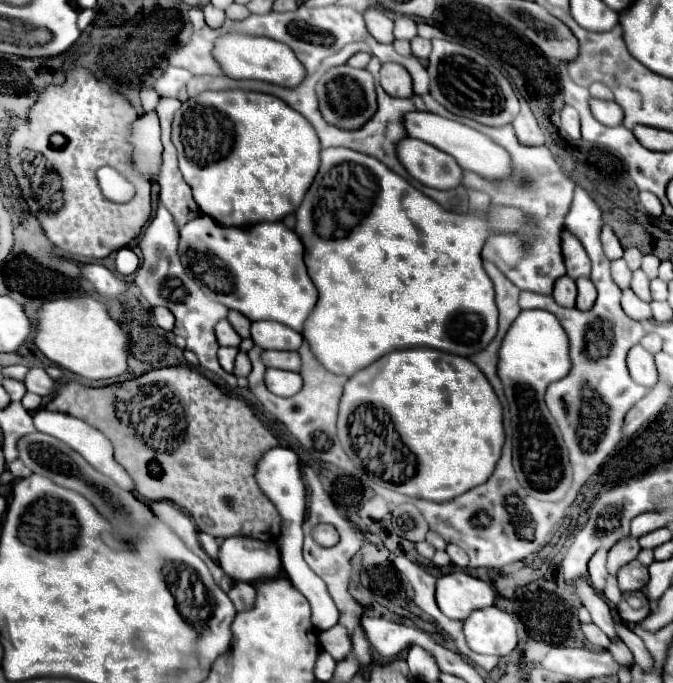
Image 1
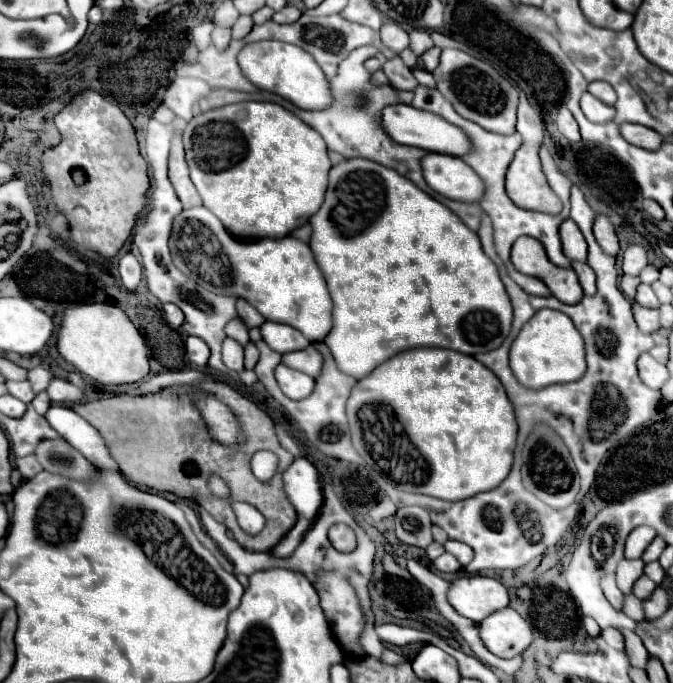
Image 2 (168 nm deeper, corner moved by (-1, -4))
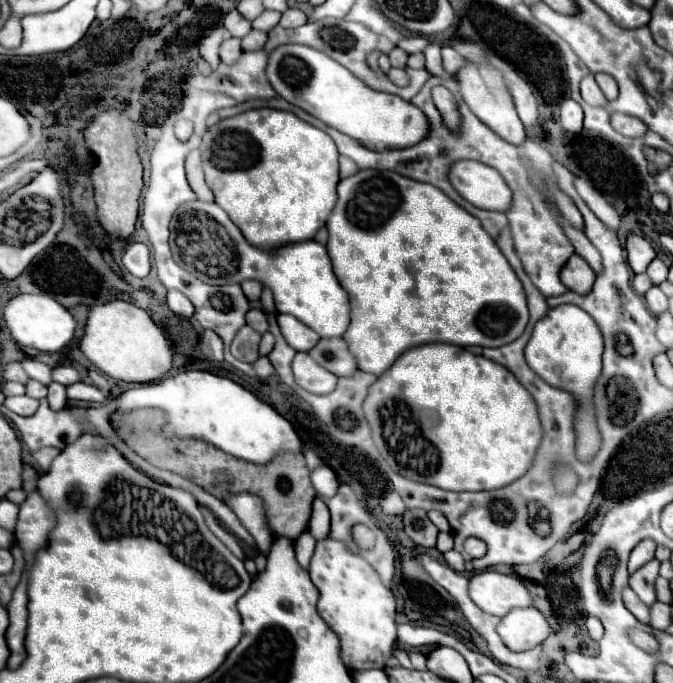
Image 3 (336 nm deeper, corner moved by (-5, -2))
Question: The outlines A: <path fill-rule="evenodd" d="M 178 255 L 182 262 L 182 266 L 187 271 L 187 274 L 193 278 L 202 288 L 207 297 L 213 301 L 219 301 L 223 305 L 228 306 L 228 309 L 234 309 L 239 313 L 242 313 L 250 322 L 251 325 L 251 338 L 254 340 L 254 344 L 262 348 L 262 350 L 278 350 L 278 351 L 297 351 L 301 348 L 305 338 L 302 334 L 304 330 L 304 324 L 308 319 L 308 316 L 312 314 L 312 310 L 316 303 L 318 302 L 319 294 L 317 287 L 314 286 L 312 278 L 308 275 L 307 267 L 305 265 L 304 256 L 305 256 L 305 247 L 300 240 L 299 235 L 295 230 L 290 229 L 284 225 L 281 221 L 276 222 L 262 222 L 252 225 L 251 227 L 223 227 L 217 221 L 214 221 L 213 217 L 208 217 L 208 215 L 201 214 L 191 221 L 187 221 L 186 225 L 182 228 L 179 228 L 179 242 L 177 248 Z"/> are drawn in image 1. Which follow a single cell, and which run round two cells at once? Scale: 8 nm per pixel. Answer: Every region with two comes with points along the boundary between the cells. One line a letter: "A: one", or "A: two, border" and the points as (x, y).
A: two, border (252, 322), (264, 318), (276, 320), (297, 329), (301, 333)

